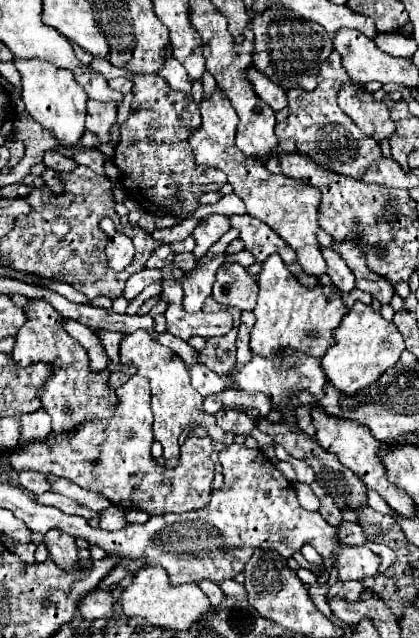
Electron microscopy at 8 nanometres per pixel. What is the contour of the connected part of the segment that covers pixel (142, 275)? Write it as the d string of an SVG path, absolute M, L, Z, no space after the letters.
M146 268L146 270L142 270L142 272L136 272L136 274L132 274L130 278L128 278L128 282L126 282L126 290L124 290L124 298L126 300L132 300L132 298L136 298L146 286L150 286L152 282L156 282L156 280L160 280L162 278L162 274L160 274L160 270L158 268Z

